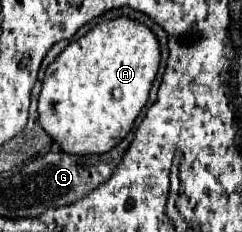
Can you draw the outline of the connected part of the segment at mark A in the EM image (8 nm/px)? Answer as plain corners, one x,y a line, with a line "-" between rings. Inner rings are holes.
127,16
103,20
79,40
71,42
57,60
47,68
41,96
39,96
39,122
43,130
67,154
105,154
115,148
133,128
135,118
149,100
149,90
159,72
161,46
157,36
141,22

